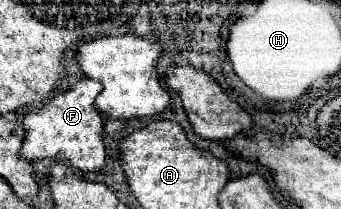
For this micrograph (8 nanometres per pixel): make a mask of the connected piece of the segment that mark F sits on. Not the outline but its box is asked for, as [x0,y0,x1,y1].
[21,79,105,171]

